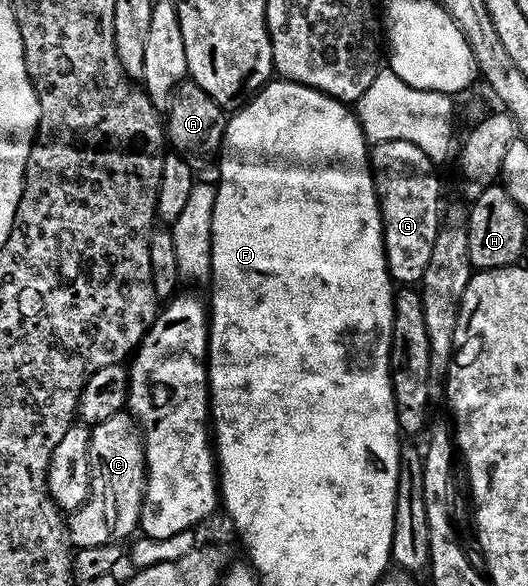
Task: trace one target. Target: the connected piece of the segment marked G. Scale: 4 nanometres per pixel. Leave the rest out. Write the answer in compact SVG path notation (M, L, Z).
M385 140L370 147L369 165L371 175L375 177L375 191L379 193L379 211L383 213L383 250L387 254L387 271L391 274L391 281L395 284L419 284L441 227L436 163L431 162L429 156L417 148L417 144L409 144L409 140Z

